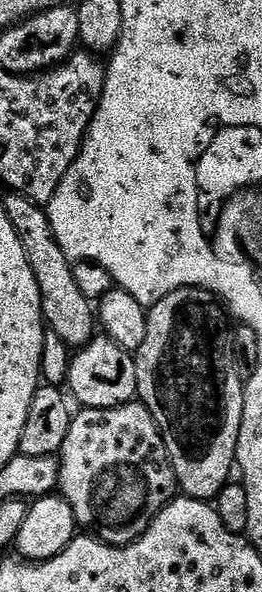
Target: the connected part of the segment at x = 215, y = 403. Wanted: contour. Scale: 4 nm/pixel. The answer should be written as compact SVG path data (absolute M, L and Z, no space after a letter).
M180 288L178 292L167 294L159 303L148 309L149 321L147 322L147 338L143 338L143 346L137 349L135 359L137 361L137 395L140 403L155 418L155 426L159 426L159 434L167 446L167 454L171 458L171 466L175 470L177 487L188 499L216 501L217 496L230 483L232 474L235 472L237 462L237 443L239 442L239 426L243 418L243 402L245 401L245 386L235 374L235 360L233 358L233 337L231 335L230 317L220 300L211 292L205 292L202 288Z

